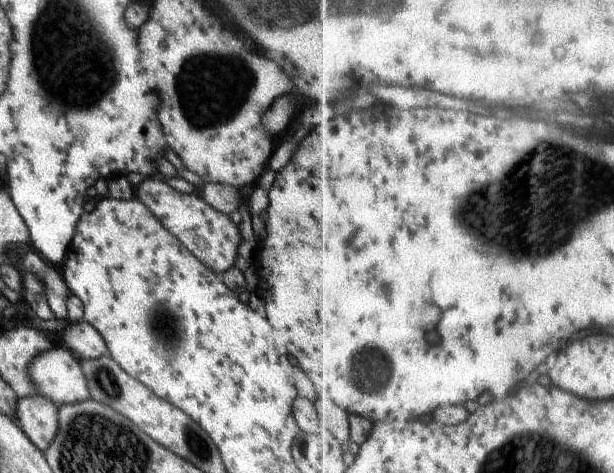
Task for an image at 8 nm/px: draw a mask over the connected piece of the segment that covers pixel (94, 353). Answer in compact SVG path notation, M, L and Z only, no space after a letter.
M84 320L68 325L62 333L66 347L81 359L98 359L109 351L97 329Z

